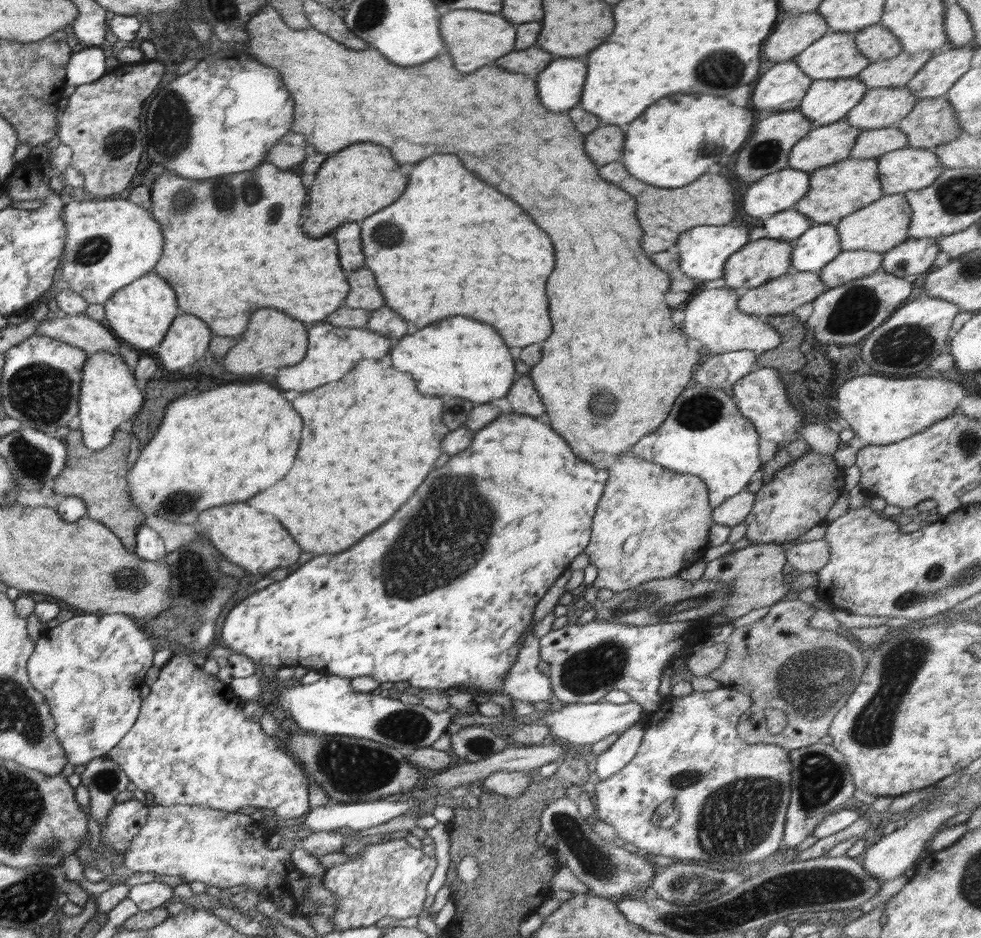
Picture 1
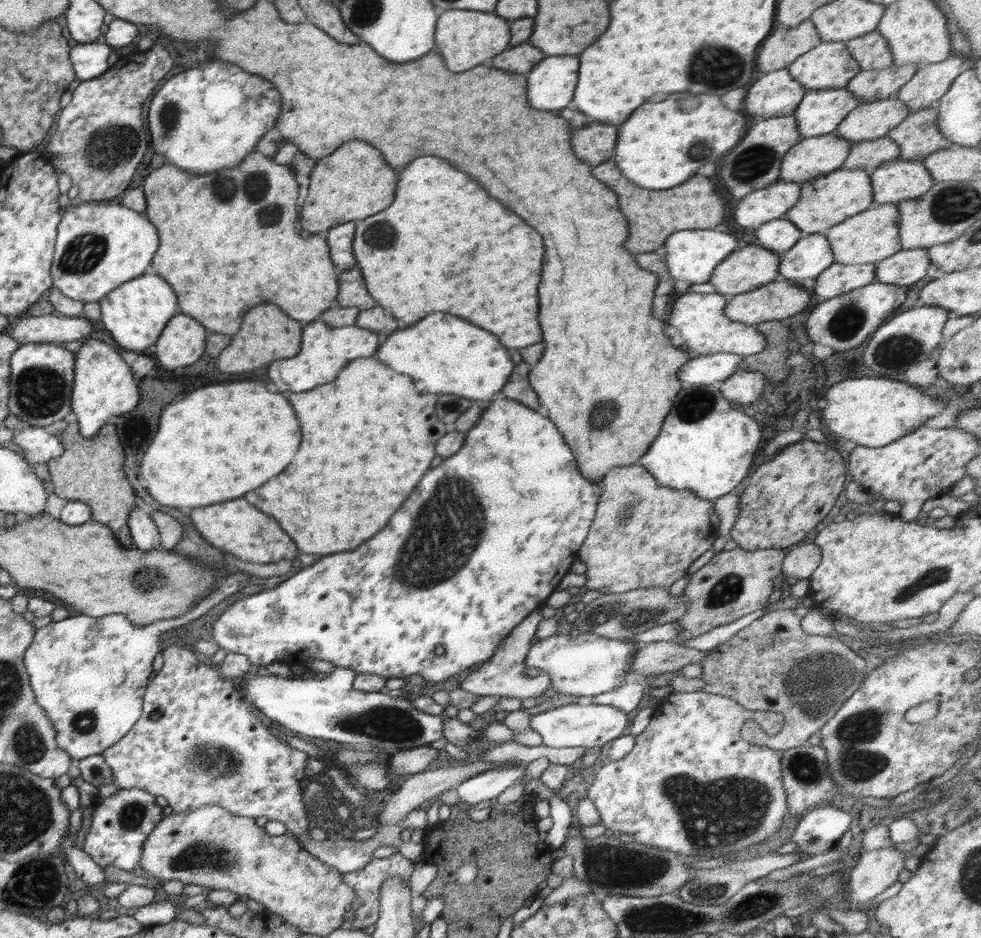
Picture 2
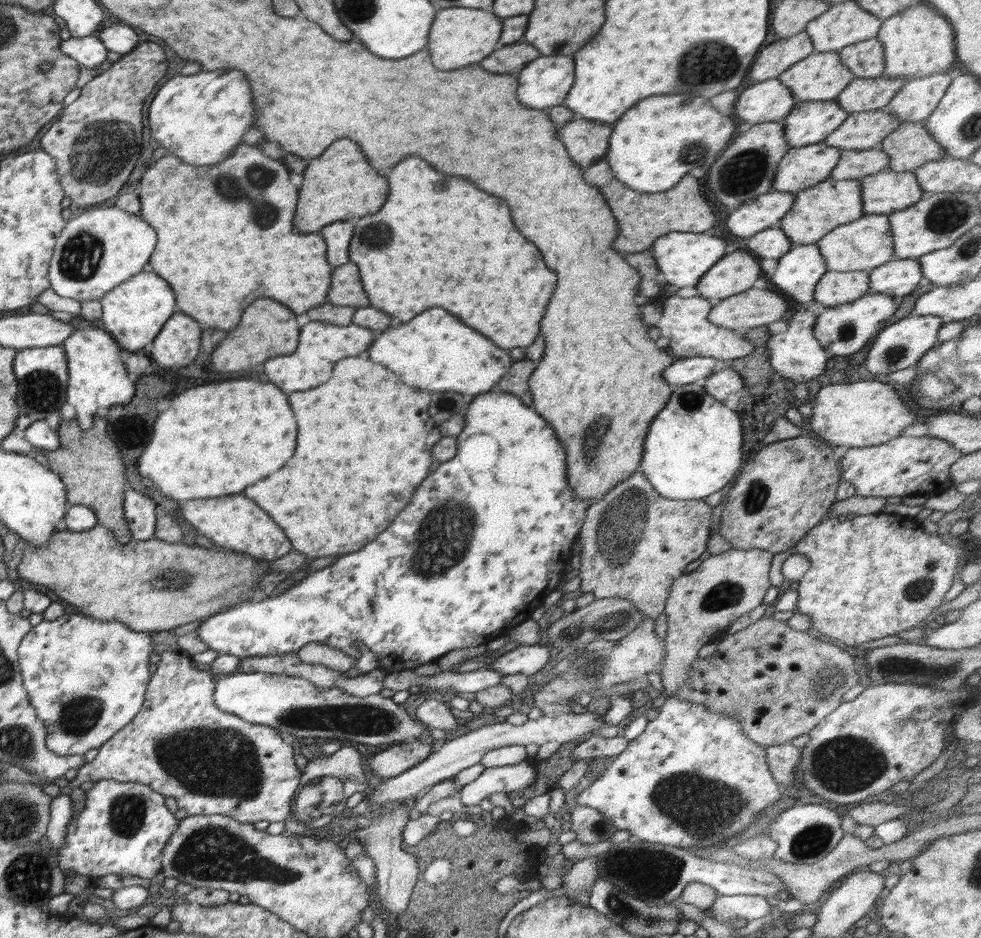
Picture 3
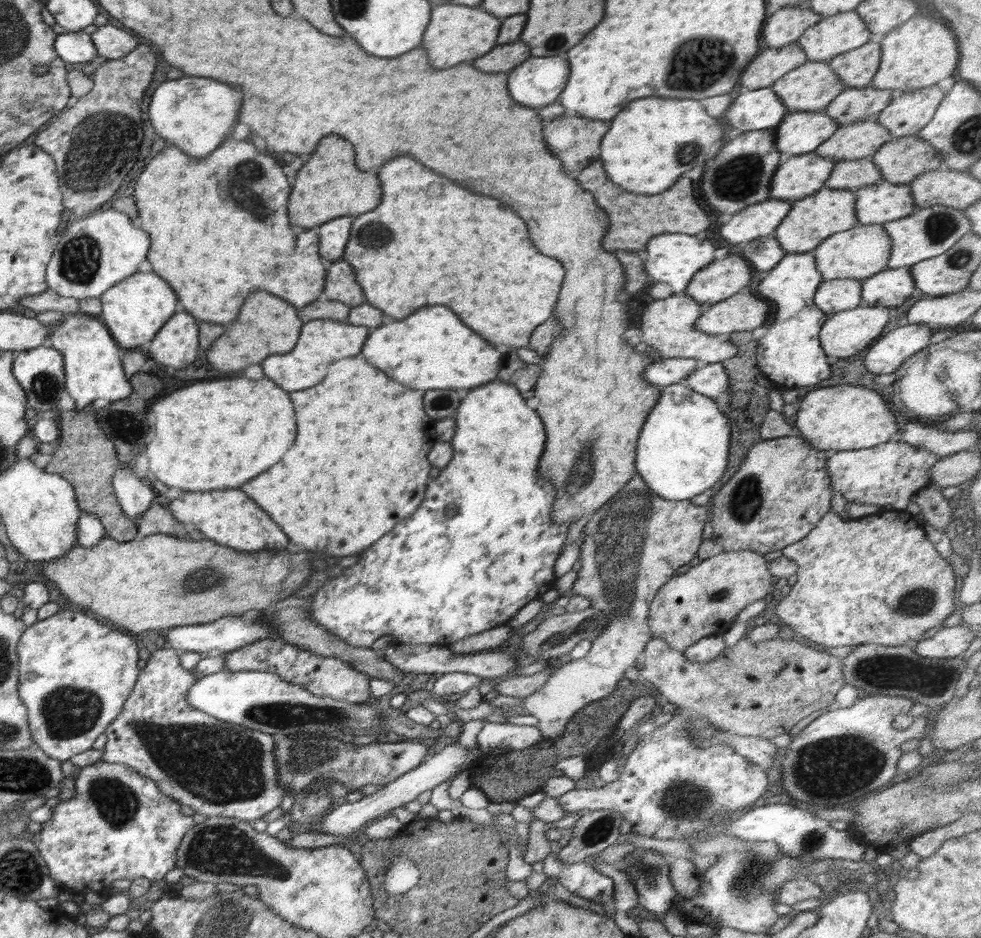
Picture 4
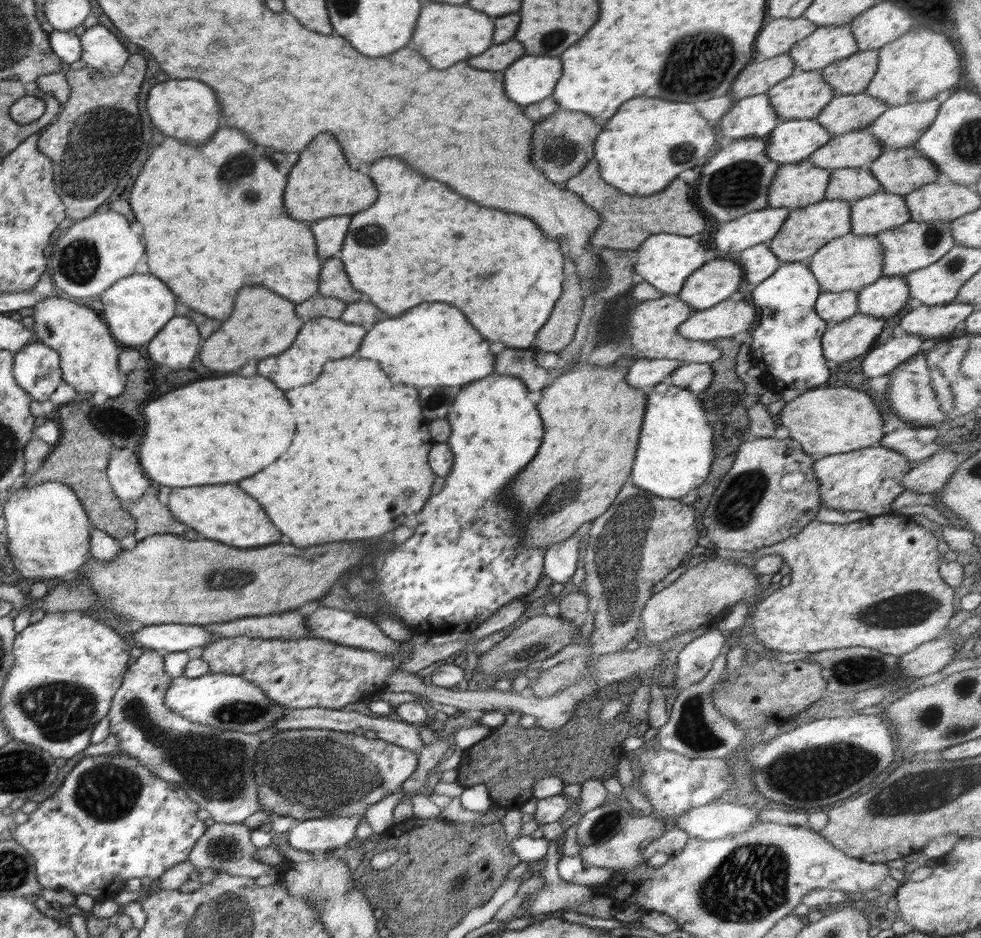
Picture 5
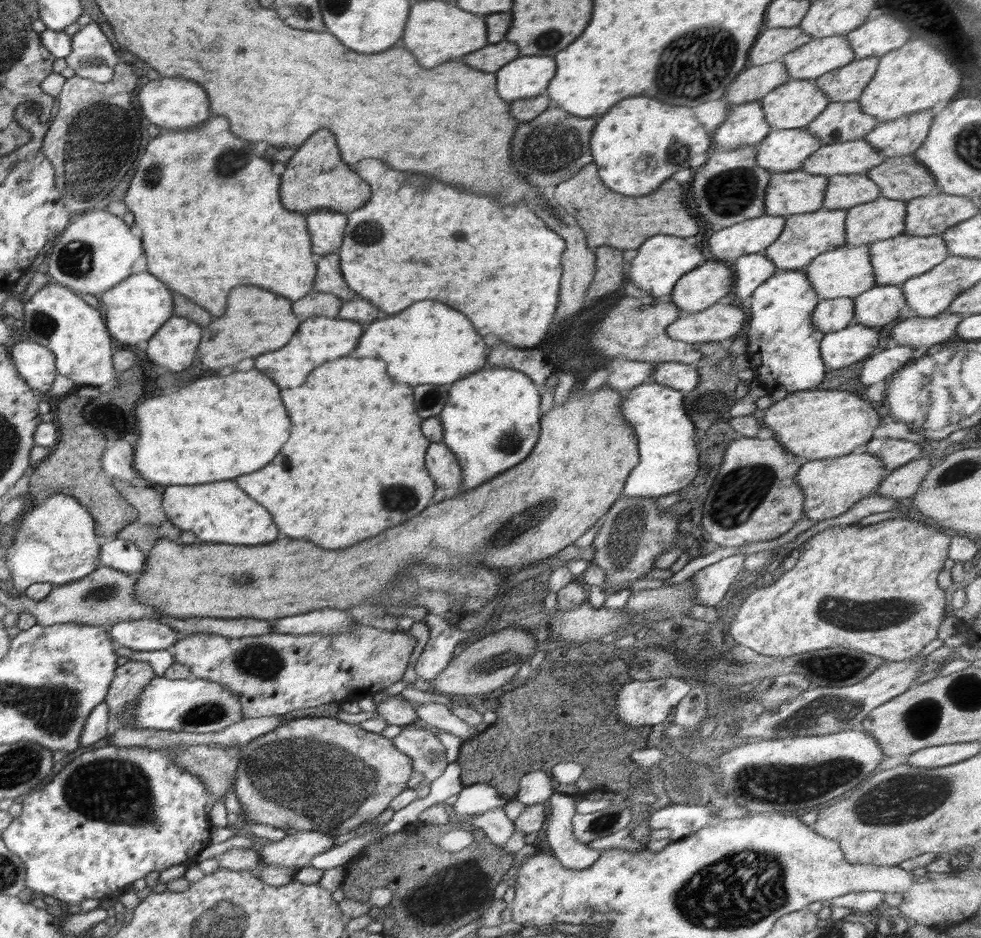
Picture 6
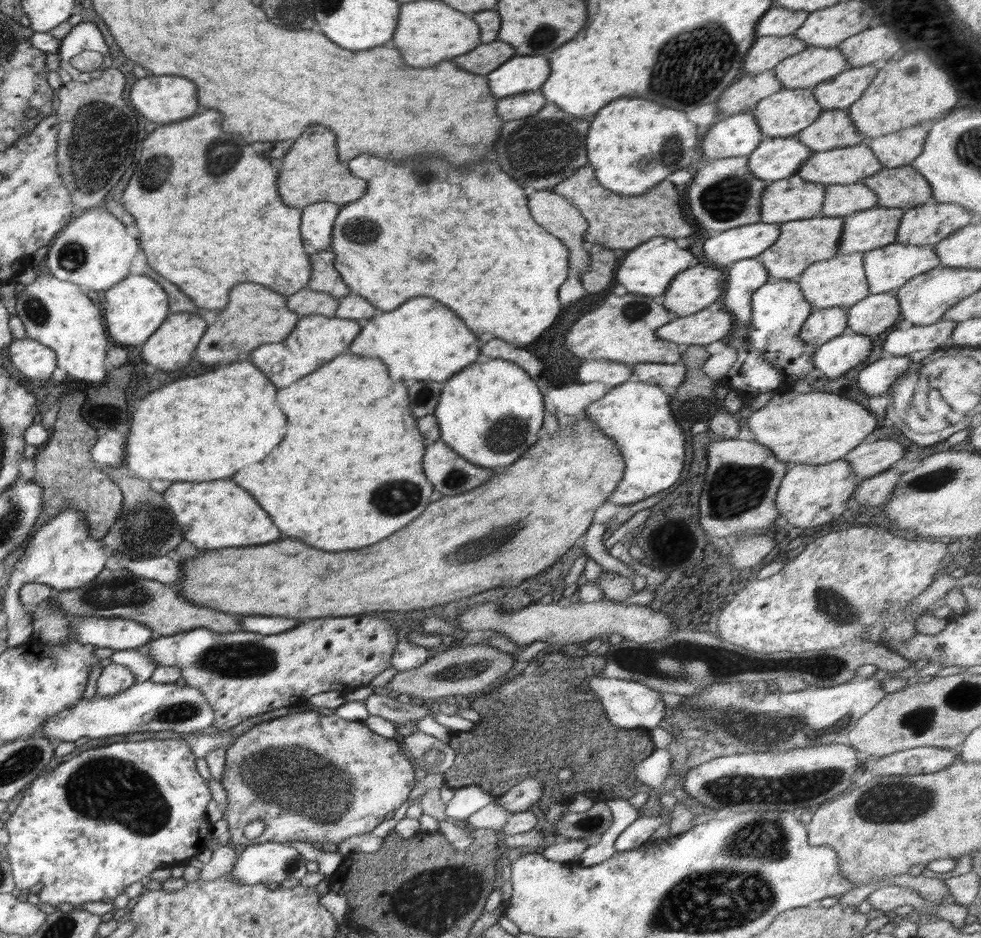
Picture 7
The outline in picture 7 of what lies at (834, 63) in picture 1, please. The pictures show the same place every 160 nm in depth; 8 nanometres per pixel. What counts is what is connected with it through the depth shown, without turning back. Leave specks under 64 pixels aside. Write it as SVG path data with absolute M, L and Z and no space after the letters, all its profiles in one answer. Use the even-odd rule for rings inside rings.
M782 87L772 96L763 98L752 113L764 138L776 138L796 136L822 111L811 87L794 90Z

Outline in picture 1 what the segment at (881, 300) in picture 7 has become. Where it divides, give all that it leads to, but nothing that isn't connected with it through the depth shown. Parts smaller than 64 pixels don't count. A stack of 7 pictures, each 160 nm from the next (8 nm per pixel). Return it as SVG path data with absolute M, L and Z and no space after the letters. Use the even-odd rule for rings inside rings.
M908 238L883 253L881 269L898 278L920 281L932 269L934 259L940 251L936 238Z

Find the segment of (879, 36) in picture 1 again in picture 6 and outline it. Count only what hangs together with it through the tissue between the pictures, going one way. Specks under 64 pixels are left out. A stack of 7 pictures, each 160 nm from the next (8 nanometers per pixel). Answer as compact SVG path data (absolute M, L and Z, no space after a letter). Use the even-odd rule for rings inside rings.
M869 56L849 62L846 66L827 72L814 81L830 103L857 101L875 75L878 65L879 57Z

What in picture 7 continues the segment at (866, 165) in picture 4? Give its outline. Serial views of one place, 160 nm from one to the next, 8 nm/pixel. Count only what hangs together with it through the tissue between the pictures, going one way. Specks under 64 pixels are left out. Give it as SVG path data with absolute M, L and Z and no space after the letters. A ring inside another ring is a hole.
M863 182L856 184L826 185L826 194L820 215L847 217L848 215L868 210L877 206L877 196Z

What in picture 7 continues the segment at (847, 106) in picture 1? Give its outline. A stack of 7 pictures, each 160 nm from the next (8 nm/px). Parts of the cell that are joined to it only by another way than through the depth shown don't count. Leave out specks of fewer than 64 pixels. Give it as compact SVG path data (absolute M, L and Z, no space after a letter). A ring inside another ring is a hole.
M796 136L764 138L748 157L748 168L760 180L772 182L796 174L814 154Z

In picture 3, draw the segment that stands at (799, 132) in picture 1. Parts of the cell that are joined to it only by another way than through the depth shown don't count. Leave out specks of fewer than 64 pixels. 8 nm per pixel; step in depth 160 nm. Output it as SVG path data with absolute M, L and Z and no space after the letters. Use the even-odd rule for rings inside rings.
M783 121L765 122L752 126L724 149L720 158L710 168L708 186L714 192L714 198L724 206L736 209L742 203L770 192L779 162L789 148L790 144L785 139Z

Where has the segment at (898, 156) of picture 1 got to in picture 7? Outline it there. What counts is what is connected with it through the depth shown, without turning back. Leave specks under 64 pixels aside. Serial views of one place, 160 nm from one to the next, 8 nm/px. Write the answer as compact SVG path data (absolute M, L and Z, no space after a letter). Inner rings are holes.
M876 206L844 218L837 254L870 252L892 244L905 210Z

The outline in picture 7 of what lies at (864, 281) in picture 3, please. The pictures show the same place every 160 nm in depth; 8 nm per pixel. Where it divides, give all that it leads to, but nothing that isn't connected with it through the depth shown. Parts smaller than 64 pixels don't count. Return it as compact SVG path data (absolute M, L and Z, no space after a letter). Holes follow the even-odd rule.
M832 306L813 312L800 328L798 338L818 348L840 336L847 327L848 308Z

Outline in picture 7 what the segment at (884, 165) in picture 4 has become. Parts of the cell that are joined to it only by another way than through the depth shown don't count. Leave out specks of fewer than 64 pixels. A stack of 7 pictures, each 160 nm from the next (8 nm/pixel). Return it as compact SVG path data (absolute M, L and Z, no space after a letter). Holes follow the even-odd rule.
M911 165L883 167L880 172L863 178L862 182L876 193L878 207L907 211L931 202L933 198L928 181Z

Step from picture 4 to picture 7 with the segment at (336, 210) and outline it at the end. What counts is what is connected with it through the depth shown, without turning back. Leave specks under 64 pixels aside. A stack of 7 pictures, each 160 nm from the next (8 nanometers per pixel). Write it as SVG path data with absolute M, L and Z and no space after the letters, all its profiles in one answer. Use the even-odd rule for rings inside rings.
M312 124L310 128L306 128L282 160L284 168L278 176L278 192L288 206L303 209L309 204L319 202L348 204L364 196L368 188L368 182L352 176L348 168L338 168L336 174L330 174L330 168L340 164L336 156L336 134L320 124Z

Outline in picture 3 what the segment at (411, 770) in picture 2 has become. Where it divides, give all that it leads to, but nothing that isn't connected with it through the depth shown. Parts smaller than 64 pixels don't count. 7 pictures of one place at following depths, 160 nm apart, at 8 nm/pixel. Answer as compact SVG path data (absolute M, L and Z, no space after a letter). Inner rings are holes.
M416 740L398 743L377 752L366 764L370 766L374 776L391 779L420 764L430 754L432 754L432 742Z

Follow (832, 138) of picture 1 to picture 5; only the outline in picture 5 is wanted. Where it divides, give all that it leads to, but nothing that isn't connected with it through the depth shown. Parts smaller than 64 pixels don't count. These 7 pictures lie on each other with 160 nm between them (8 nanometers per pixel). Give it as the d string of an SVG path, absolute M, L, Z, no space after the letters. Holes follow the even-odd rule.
M807 159L794 164L784 164L776 171L770 183L767 199L770 208L804 208L816 204L825 198L826 189L831 177L831 170L825 167L814 166Z

